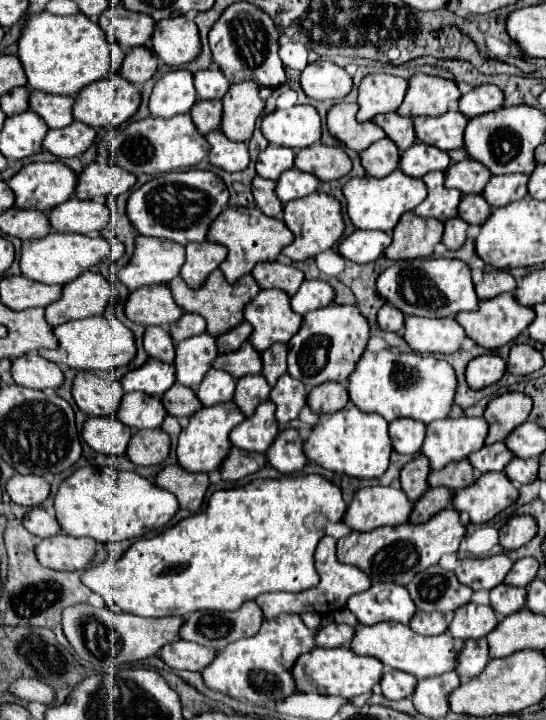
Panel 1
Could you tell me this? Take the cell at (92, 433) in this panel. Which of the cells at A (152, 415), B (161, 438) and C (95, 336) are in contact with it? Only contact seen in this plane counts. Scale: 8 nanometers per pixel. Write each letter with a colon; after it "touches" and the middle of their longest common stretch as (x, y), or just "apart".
A: touches (123, 423)
B: touches (128, 442)
C: apart

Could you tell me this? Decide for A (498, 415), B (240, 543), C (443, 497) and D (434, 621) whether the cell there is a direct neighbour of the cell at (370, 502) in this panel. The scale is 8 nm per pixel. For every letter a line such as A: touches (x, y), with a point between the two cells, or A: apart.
A: apart
B: touches (344, 513)
C: touches (410, 512)
D: apart

